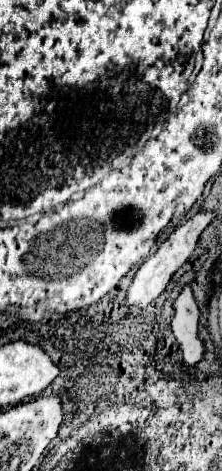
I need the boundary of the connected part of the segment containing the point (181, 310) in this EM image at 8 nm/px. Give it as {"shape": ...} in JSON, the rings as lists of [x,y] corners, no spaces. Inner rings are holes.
{"shape":[[[189,286],[181,290],[175,302],[175,314],[171,320],[171,330],[183,350],[183,362],[187,366],[197,366],[205,360],[203,352],[203,340],[199,338],[199,306],[193,298],[193,292]]]}

